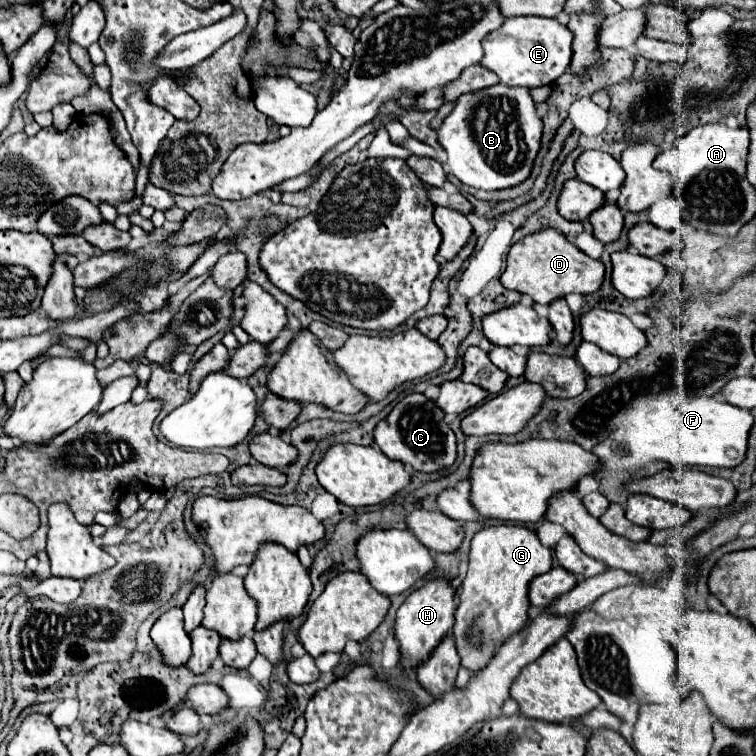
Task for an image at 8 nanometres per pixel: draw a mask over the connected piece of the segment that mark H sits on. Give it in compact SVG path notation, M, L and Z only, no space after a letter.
M437 576L427 580L421 588L413 590L401 608L397 610L397 620L395 620L395 636L399 640L399 648L405 656L405 662L409 668L417 666L435 646L437 642L449 634L453 628L453 614L455 614L455 588L451 586L449 578Z

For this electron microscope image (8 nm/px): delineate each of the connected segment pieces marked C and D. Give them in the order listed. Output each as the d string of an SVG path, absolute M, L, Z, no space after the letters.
M411 392L403 400L399 400L389 416L375 426L373 436L385 456L389 456L391 460L401 460L413 470L437 472L441 468L449 468L457 458L455 434L445 422L445 412L433 400L417 392Z
M543 228L539 232L521 238L511 246L507 256L507 268L501 274L501 284L509 290L529 294L533 302L549 304L555 298L561 298L569 292L591 294L599 290L603 276L605 276L605 266L601 260L585 256L585 252L577 250L555 228Z

